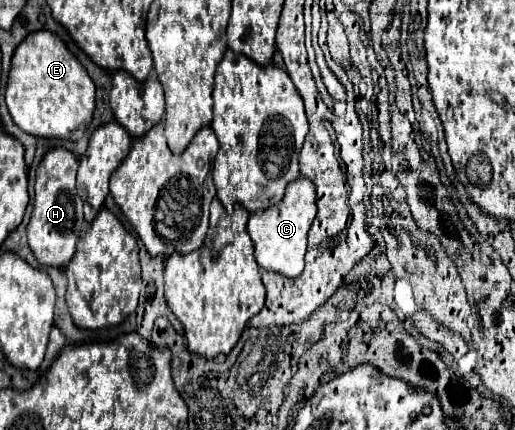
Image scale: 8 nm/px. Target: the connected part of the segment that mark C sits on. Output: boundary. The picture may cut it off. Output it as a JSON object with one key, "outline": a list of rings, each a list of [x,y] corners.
{"outline":[[[299,177],[297,181],[289,183],[285,197],[281,199],[281,203],[265,209],[265,211],[255,211],[249,217],[247,223],[247,231],[253,239],[255,245],[255,259],[259,263],[259,267],[267,269],[267,271],[275,271],[281,273],[285,277],[297,277],[303,271],[303,257],[305,257],[305,249],[307,249],[307,231],[317,215],[317,191],[311,179]]]}

